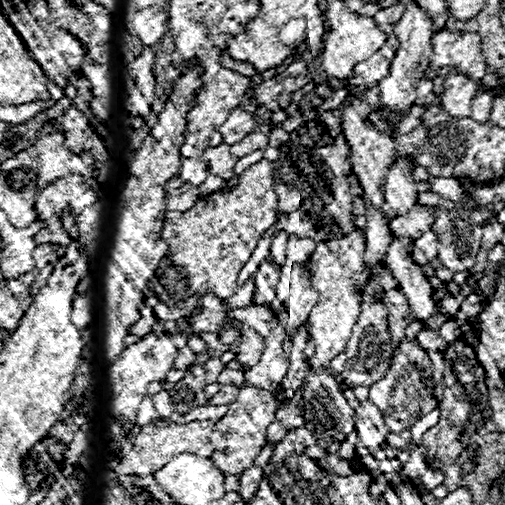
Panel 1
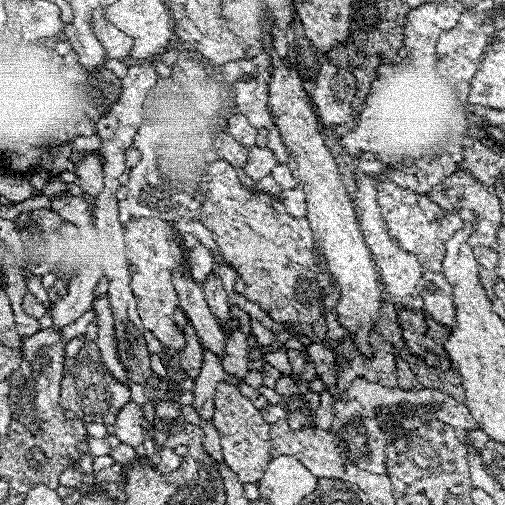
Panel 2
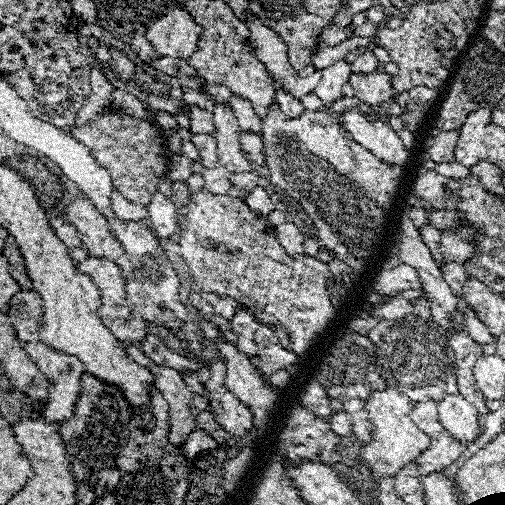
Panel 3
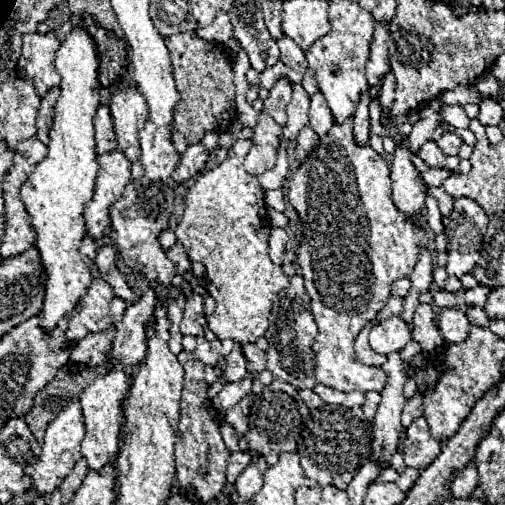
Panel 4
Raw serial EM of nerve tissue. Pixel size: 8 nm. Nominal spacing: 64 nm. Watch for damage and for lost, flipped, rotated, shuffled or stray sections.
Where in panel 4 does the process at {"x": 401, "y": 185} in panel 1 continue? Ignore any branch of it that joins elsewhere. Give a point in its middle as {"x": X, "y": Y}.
{"x": 391, "y": 335}

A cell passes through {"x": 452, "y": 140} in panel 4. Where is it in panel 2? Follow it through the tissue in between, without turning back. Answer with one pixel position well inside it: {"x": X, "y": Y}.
{"x": 129, "y": 428}

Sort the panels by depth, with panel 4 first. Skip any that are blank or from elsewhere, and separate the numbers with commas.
4, 3, 2, 1

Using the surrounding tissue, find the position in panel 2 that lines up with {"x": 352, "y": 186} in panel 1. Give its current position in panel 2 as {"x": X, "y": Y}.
{"x": 132, "y": 160}

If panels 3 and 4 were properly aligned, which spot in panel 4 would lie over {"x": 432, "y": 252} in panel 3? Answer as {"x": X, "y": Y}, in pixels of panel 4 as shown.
{"x": 410, "y": 373}

